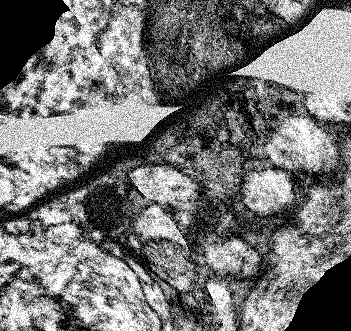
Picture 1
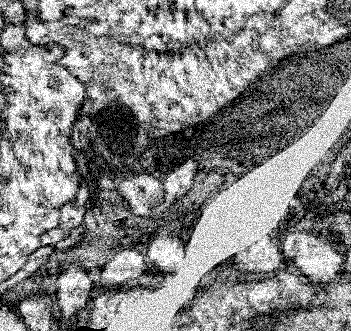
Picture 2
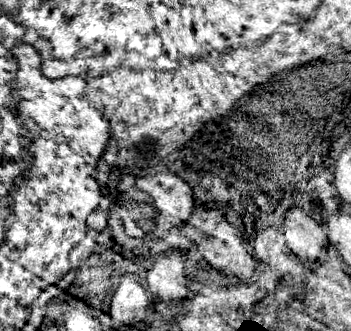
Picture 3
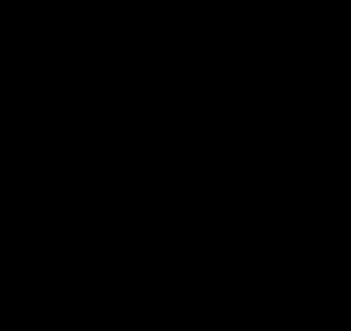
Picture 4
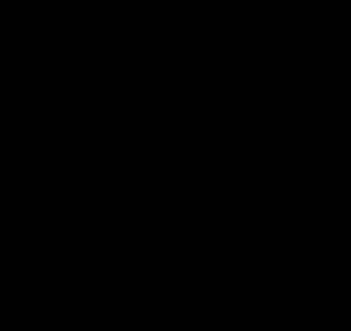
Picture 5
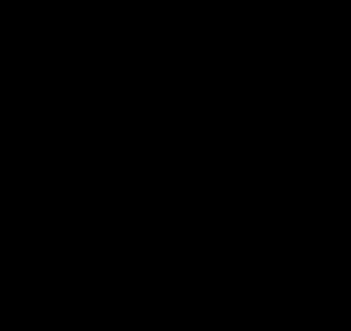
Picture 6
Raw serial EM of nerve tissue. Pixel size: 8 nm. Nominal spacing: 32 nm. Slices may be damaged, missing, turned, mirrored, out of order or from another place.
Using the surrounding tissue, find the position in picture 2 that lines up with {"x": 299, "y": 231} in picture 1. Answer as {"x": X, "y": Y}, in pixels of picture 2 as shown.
{"x": 236, "y": 305}

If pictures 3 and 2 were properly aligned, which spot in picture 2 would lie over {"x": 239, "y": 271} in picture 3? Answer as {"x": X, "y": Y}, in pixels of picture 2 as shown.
{"x": 260, "y": 263}

